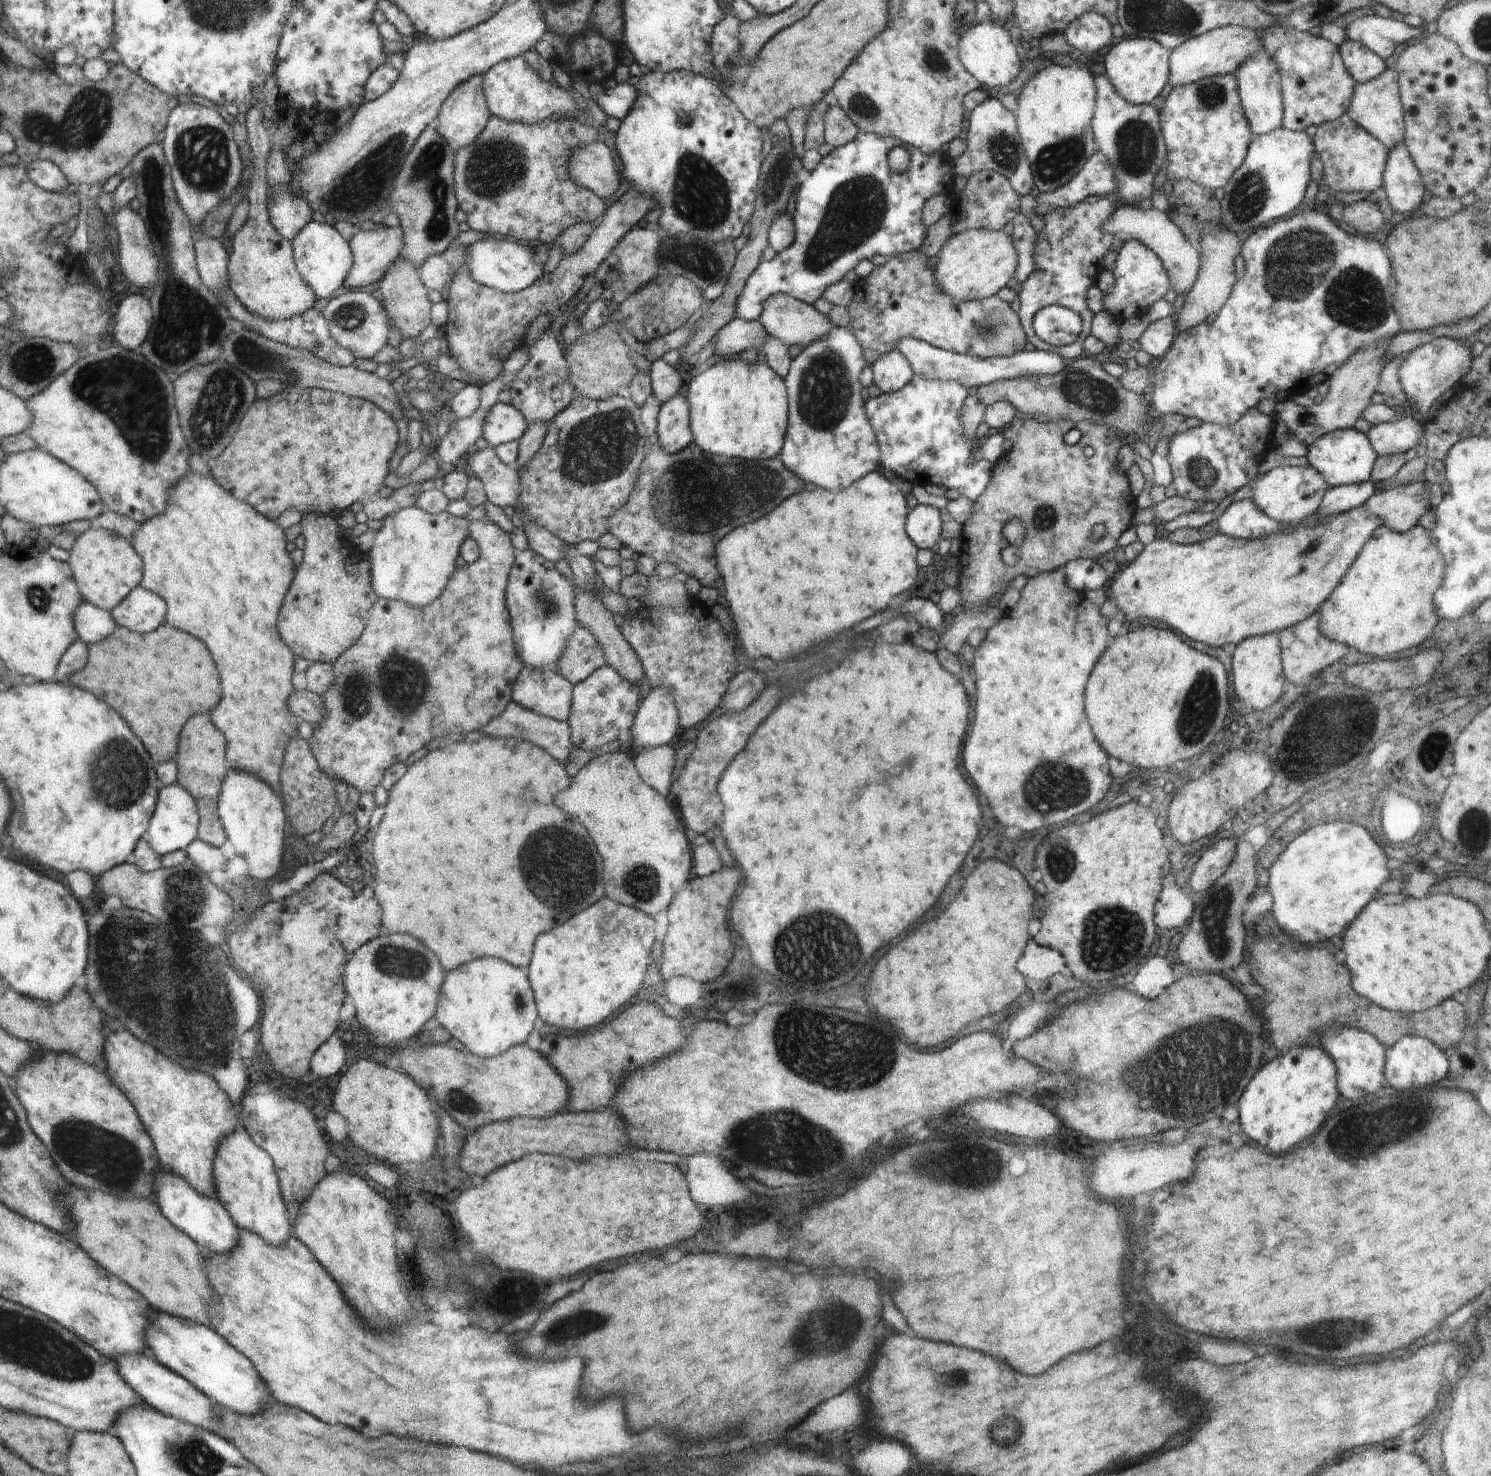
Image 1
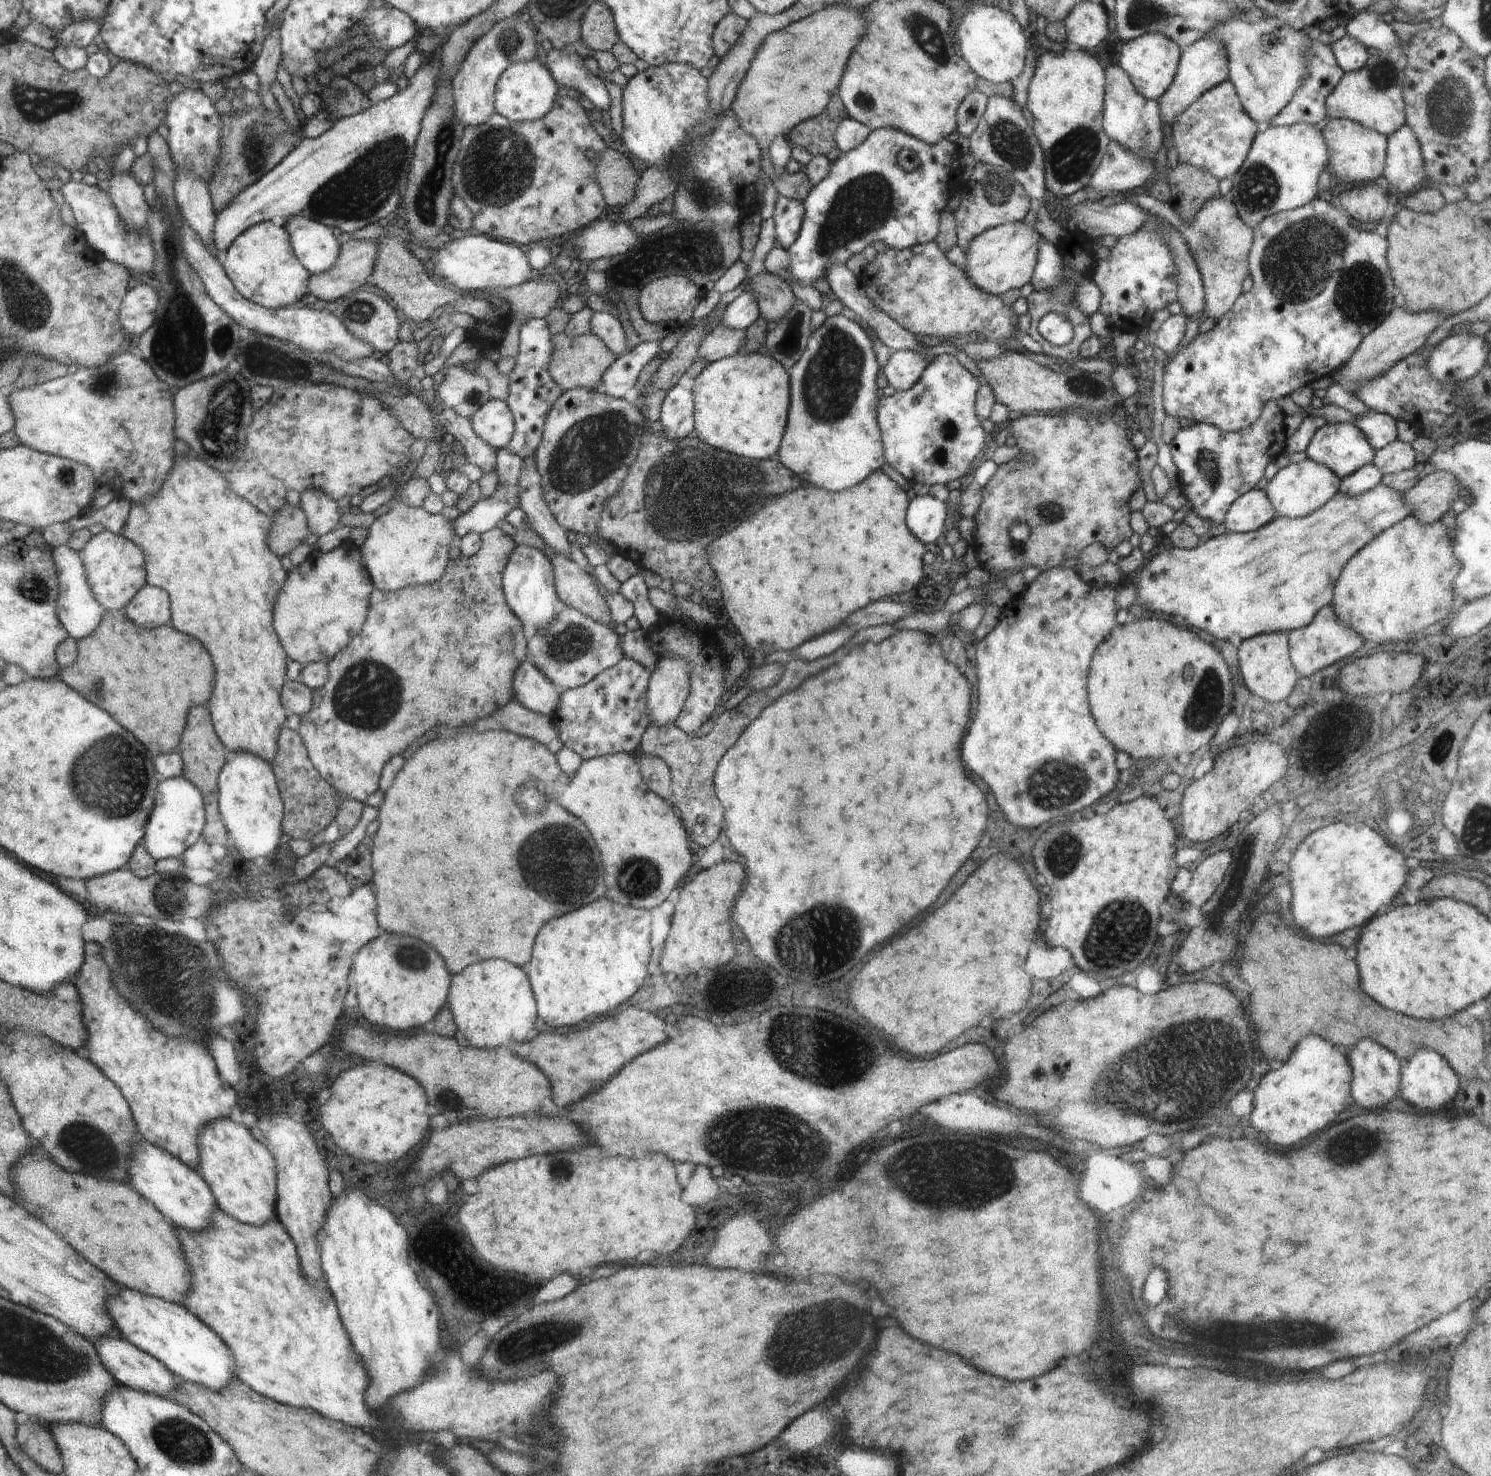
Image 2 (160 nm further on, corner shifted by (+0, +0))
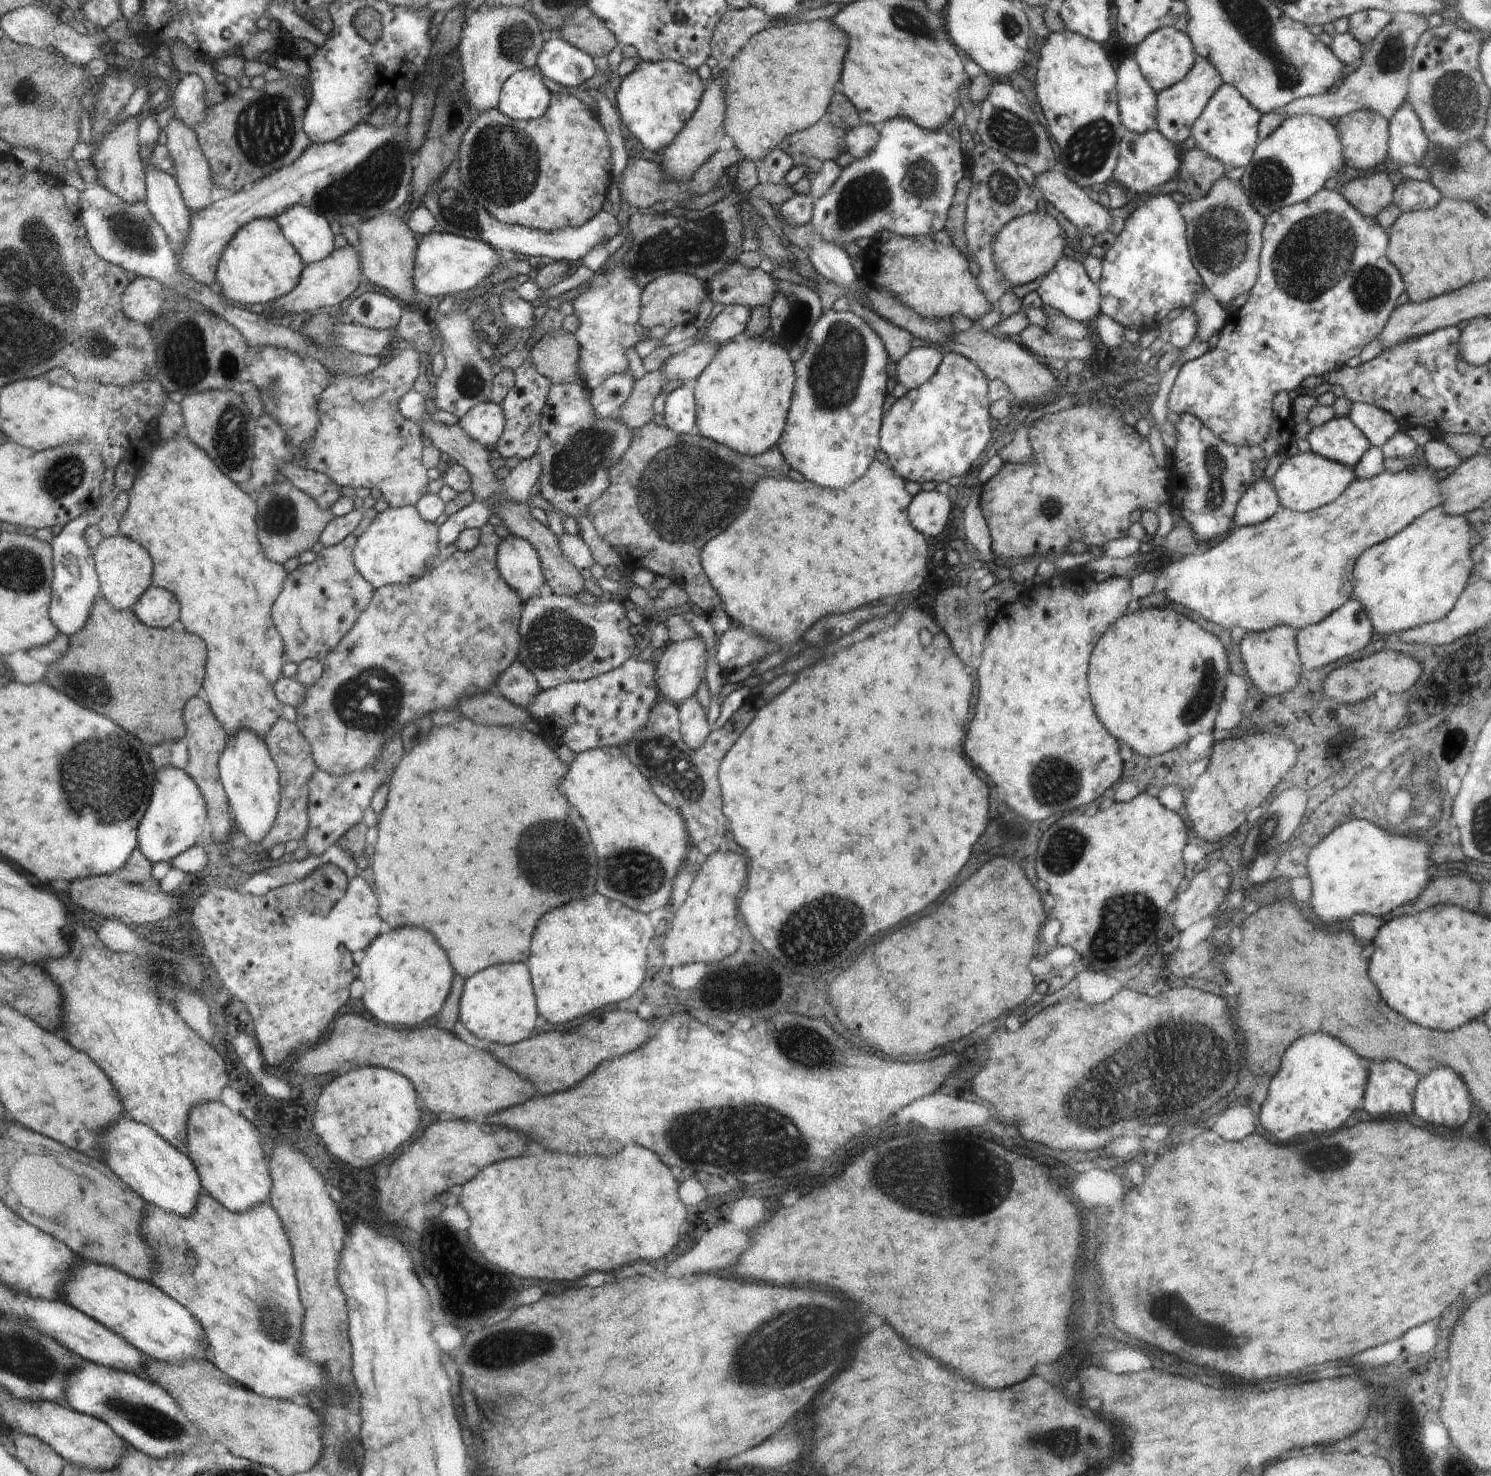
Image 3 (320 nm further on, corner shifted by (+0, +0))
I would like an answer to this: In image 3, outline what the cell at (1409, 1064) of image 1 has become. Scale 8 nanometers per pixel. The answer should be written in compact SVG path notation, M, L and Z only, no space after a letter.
M1438 1067L1425 1077L1419 1079L1413 1096L1413 1112L1418 1114L1424 1122L1436 1128L1460 1130L1462 1124L1470 1118L1470 1098L1466 1084L1450 1067Z

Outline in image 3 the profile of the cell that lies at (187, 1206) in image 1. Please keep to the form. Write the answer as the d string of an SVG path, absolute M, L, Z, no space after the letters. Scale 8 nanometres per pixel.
M123 1115L104 1132L101 1140L102 1158L134 1192L146 1196L146 1202L160 1206L179 1215L189 1215L197 1206L197 1200L204 1193L194 1162L177 1146L151 1129Z

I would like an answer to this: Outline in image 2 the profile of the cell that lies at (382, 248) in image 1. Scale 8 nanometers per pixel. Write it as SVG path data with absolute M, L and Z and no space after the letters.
M350 239L350 241L343 243L336 262L328 270L316 273L310 279L309 291L311 301L315 299L339 301L341 298L358 291L362 284L370 280L372 272L374 272L376 260L378 260L378 252L380 252L378 242L373 243L367 240Z

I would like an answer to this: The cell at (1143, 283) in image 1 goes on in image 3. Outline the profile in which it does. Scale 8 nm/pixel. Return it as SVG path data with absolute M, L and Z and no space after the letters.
M1157 189L1140 196L1129 193L1129 202L1126 205L1128 204L1131 208L1124 229L1101 259L1102 273L1098 280L1102 296L1100 309L1101 313L1124 328L1150 330L1159 328L1160 323L1174 308L1189 309L1190 304L1196 300L1196 294L1202 290L1203 283L1190 260L1185 236L1186 224L1179 204L1174 202L1170 195L1161 194Z

